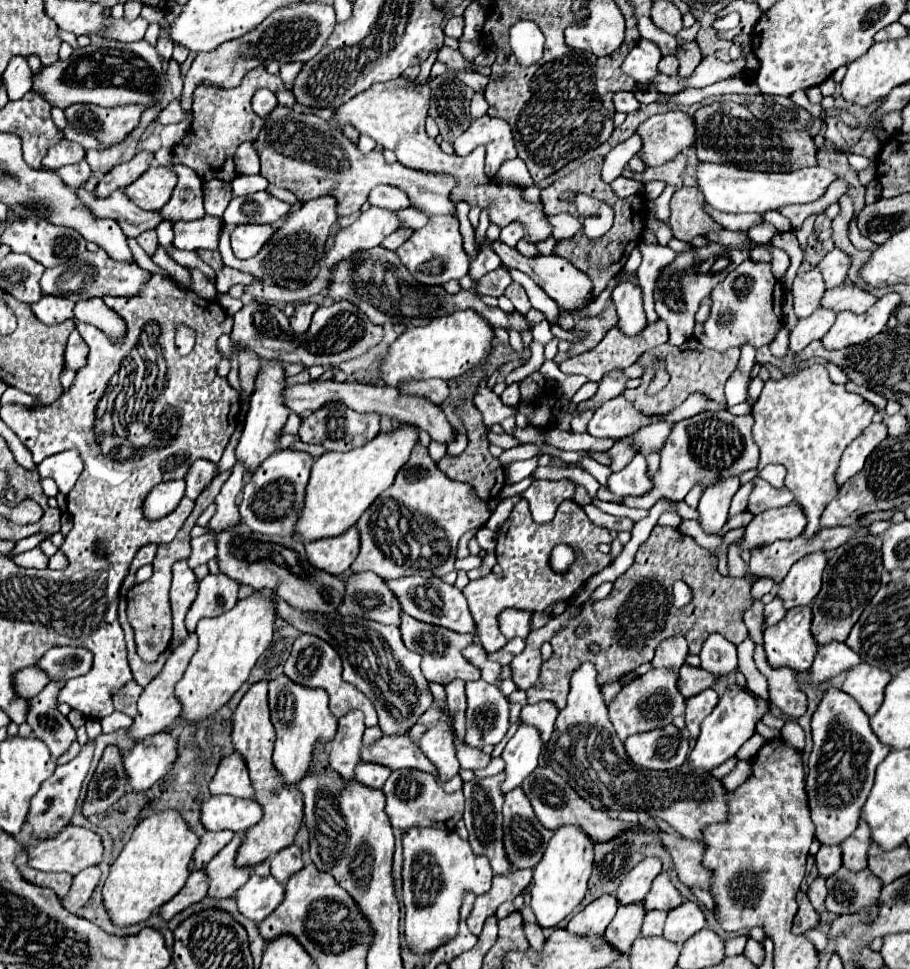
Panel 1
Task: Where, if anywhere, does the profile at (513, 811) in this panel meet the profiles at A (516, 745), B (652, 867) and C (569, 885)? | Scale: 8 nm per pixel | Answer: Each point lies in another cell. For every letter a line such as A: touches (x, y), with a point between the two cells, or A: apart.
A: touches (512, 790)
B: apart
C: touches (544, 850)

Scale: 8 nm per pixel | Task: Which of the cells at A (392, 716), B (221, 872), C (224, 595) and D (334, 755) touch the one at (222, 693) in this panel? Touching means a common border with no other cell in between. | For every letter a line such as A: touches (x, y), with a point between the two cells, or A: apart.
A: touches (274, 608)
B: apart
C: touches (215, 616)
D: apart

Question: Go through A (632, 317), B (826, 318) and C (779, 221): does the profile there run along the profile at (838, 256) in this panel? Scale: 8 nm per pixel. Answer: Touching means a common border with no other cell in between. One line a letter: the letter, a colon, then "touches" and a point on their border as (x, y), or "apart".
A: apart
B: apart
C: apart

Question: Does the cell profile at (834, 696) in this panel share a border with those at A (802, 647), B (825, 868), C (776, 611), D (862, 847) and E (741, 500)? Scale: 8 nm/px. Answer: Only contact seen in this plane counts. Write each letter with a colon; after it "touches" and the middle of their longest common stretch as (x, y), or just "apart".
A: apart
B: touches (830, 845)
C: apart
D: touches (850, 833)
E: apart

